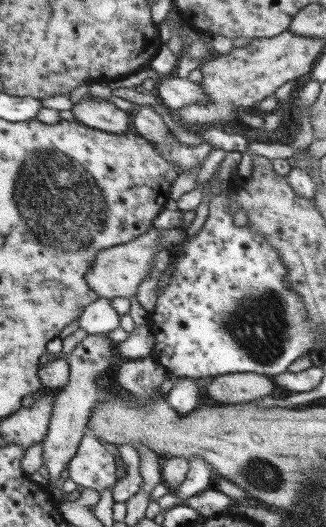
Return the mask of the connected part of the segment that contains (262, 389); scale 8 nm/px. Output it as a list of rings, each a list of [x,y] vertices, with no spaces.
[[[226,373],[215,376],[207,393],[219,405],[242,405],[250,402],[269,402],[277,385],[267,375],[259,373]]]

